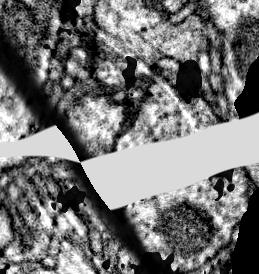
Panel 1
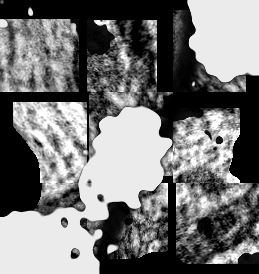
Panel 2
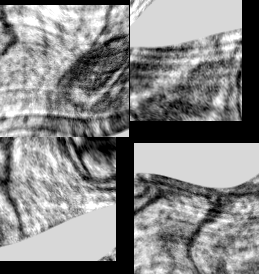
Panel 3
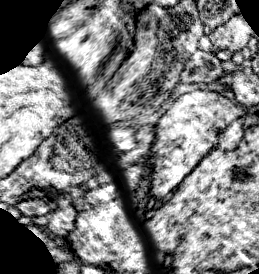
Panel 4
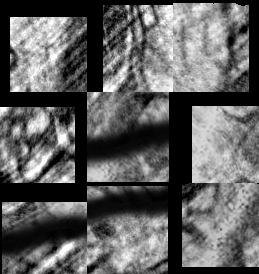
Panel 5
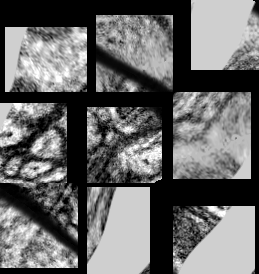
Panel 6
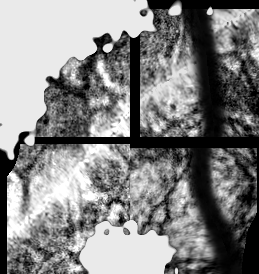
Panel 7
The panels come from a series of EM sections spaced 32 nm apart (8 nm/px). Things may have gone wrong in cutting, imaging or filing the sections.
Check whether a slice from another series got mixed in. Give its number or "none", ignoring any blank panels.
none

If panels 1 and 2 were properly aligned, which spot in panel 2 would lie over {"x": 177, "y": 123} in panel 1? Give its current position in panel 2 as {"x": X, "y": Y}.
{"x": 189, "y": 133}

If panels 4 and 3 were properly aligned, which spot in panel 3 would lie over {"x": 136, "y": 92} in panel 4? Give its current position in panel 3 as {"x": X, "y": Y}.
{"x": 204, "y": 72}

